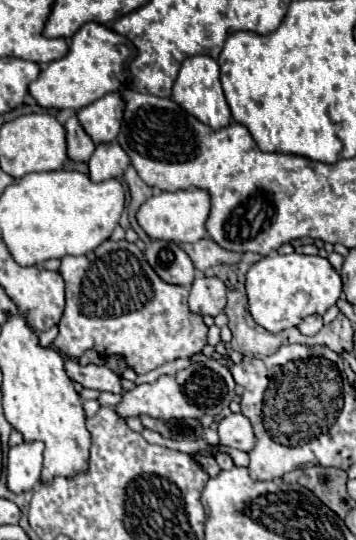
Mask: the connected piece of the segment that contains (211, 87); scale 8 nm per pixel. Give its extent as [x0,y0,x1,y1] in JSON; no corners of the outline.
[173,55,231,131]

